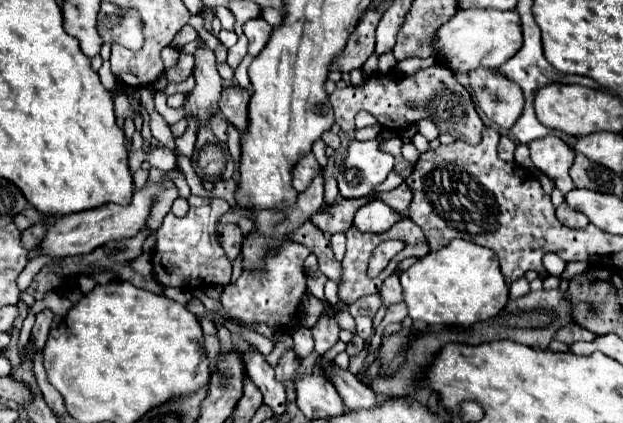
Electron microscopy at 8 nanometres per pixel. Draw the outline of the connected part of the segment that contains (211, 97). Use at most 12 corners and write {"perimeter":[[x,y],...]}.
{"perimeter":[[213,49],[195,55],[195,89],[187,115],[207,121],[217,115],[221,77]]}

